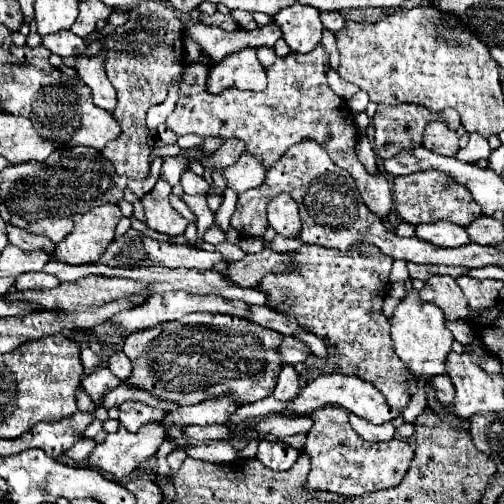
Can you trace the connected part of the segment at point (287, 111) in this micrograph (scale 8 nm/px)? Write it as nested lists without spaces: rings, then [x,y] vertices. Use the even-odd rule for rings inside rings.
[[[318,46],[308,54],[290,52],[288,56],[278,57],[276,64],[266,68],[269,71],[269,84],[264,92],[230,88],[218,96],[206,92],[206,76],[210,74],[212,64],[208,60],[188,64],[182,74],[176,110],[168,116],[166,126],[178,136],[196,134],[204,140],[220,138],[222,142],[232,138],[242,140],[246,144],[246,152],[250,152],[266,168],[272,168],[294,144],[316,140],[334,160],[334,164],[350,172],[370,212],[378,218],[386,218],[394,202],[392,184],[382,172],[370,174],[358,160],[354,150],[354,136],[358,136],[358,128],[356,124],[352,124],[354,116],[346,102],[338,98],[326,82],[328,60],[330,56],[324,46]]]

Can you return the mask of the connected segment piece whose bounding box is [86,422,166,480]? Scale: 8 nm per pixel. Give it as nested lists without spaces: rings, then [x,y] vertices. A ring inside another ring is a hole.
[[[158,422],[144,424],[134,434],[120,428],[116,434],[108,434],[102,444],[96,444],[86,462],[90,468],[122,480],[144,460],[156,454],[164,436],[166,434]]]

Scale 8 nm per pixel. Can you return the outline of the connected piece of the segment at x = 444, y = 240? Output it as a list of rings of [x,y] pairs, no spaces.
[[[434,222],[434,224],[418,224],[416,238],[434,244],[436,248],[458,248],[470,242],[466,230],[458,224],[450,222]]]

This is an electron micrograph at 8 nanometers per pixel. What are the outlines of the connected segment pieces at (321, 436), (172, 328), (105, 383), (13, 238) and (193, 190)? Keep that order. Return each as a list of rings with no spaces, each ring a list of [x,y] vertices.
[[[326,406],[326,408],[320,408],[318,412],[314,412],[312,418],[314,418],[314,426],[306,434],[308,440],[304,446],[304,450],[310,454],[310,460],[312,460],[312,468],[310,468],[308,480],[304,484],[308,490],[330,490],[330,492],[336,492],[342,496],[364,496],[364,494],[370,494],[376,490],[398,486],[402,482],[404,474],[408,472],[410,460],[414,458],[414,450],[408,442],[398,440],[398,438],[392,438],[388,442],[366,442],[366,440],[362,440],[352,430],[352,426],[348,422],[348,412],[344,408]]]
[[[204,312],[202,322],[198,324],[172,320],[166,324],[158,324],[158,328],[146,328],[146,332],[134,332],[126,338],[122,350],[132,362],[132,374],[130,380],[124,382],[128,386],[150,392],[158,400],[168,400],[178,406],[194,406],[202,400],[210,400],[210,396],[234,396],[234,402],[238,406],[252,404],[274,392],[278,372],[282,370],[282,356],[278,356],[278,344],[282,344],[282,338],[284,336],[276,330],[230,314]]]
[[[106,366],[94,368],[94,372],[90,372],[90,374],[82,380],[84,390],[92,396],[92,400],[94,400],[96,404],[100,402],[100,398],[102,398],[106,392],[114,390],[118,384],[120,384],[120,380],[118,380]]]
[[[8,222],[6,226],[8,230],[8,240],[12,246],[18,246],[26,252],[32,252],[32,250],[40,250],[40,248],[52,248],[54,250],[54,244],[46,238],[46,236],[38,236],[38,234],[32,234],[32,232],[26,232],[24,228],[18,228],[14,224]]]
[[[188,168],[186,174],[182,174],[180,186],[184,188],[186,194],[192,194],[192,196],[206,196],[208,194],[208,188],[210,188],[210,184],[202,176],[194,174],[190,168]]]

